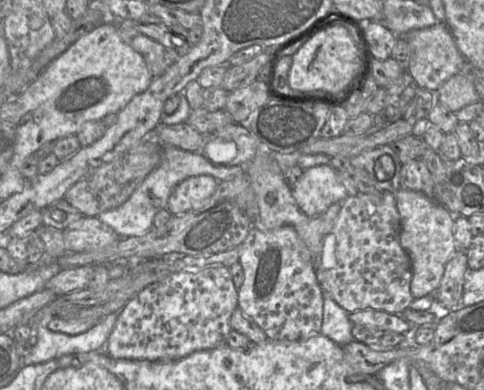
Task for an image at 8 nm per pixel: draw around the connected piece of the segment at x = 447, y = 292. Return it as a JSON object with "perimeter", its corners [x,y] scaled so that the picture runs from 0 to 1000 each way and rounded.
{"perimeter":[[[940,644],[919,679],[907,736],[897,746],[893,787],[882,795],[905,818],[932,797],[955,792],[961,703],[967,687],[963,644]]]}

